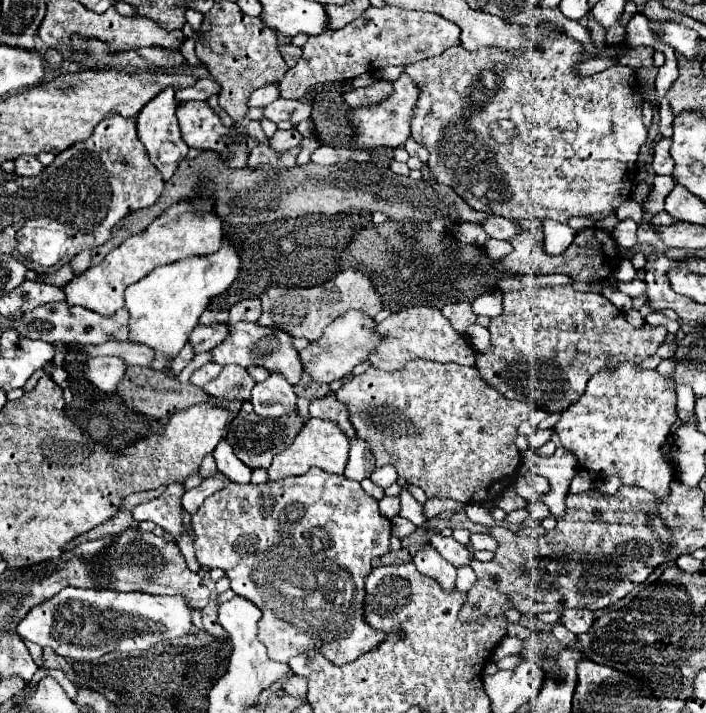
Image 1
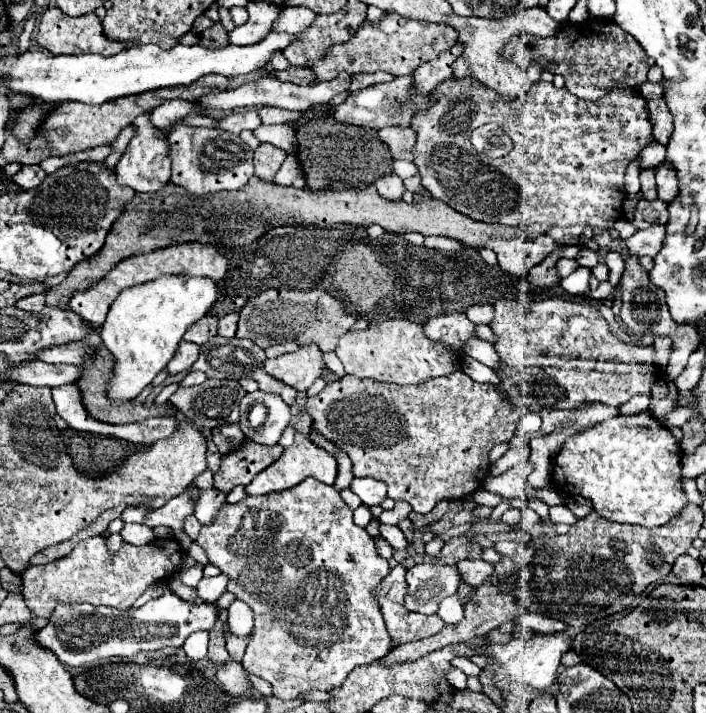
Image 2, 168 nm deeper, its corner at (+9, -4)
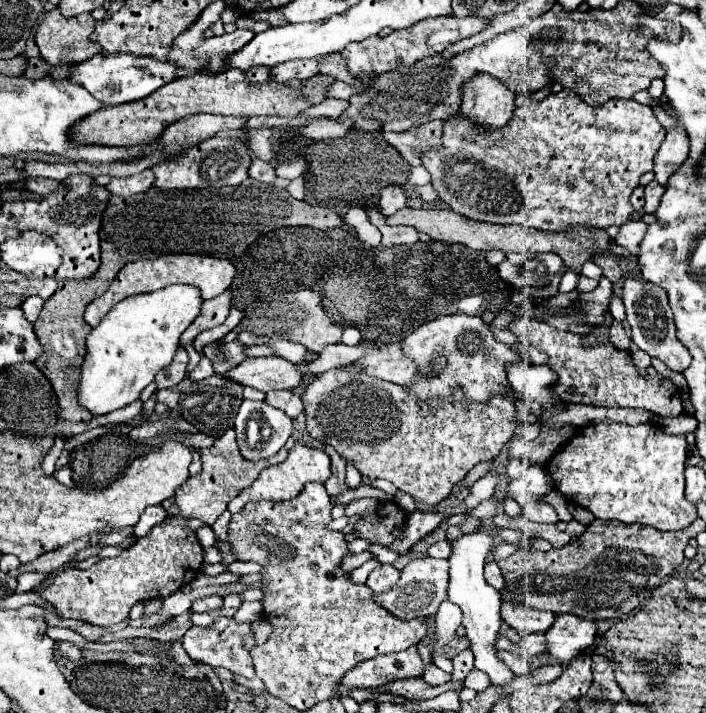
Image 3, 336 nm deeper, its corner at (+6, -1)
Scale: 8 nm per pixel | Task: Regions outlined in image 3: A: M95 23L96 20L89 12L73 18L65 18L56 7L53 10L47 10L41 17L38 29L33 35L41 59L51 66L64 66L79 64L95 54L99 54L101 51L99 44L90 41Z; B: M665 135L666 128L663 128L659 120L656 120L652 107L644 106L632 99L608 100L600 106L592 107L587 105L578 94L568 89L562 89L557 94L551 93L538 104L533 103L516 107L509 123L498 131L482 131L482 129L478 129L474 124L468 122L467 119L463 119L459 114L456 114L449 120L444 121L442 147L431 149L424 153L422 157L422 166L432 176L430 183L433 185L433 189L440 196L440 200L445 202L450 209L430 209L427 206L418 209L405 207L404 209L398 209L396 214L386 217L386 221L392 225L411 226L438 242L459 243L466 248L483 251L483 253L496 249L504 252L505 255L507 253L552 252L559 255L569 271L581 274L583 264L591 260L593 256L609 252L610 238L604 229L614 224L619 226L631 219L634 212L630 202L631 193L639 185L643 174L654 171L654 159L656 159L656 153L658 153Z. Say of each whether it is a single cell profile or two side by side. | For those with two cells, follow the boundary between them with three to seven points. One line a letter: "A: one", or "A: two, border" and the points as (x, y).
A: one
B: two, border (449, 209), (476, 221), (518, 224), (550, 232), (583, 227), (603, 229)

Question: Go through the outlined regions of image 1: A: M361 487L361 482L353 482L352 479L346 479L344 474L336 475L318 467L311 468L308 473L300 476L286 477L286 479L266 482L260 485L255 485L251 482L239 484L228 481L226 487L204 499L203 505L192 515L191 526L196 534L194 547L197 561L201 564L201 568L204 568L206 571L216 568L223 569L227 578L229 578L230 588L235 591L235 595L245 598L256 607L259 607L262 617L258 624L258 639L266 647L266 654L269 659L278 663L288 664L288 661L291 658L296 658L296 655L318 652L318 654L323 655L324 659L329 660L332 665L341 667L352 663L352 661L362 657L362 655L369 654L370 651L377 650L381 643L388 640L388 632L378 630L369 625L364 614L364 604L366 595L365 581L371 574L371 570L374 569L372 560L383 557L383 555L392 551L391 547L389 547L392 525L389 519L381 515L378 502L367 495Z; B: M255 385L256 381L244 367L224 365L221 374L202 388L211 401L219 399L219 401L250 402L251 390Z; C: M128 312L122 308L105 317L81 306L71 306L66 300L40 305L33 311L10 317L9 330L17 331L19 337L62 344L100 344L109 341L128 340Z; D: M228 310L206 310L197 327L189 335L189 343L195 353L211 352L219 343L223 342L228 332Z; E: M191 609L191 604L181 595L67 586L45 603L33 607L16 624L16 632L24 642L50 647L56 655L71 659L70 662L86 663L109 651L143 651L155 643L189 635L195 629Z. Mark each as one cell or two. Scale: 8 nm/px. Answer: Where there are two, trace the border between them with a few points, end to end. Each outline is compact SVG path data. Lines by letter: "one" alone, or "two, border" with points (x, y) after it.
A: one
B: one
C: one
D: two, border (198, 324), (213, 323), (227, 324)
E: one

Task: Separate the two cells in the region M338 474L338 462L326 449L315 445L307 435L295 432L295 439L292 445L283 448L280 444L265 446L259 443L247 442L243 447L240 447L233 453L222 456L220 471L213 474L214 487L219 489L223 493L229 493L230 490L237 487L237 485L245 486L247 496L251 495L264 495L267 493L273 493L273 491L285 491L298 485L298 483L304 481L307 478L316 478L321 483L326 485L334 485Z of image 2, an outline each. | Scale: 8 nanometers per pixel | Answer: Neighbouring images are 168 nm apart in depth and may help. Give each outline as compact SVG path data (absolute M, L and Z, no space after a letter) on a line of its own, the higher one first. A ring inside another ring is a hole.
M295 432L295 439L292 445L284 448L282 455L276 459L275 463L271 463L260 471L251 483L245 486L247 496L264 495L273 493L273 491L285 491L298 485L307 478L316 478L326 485L334 485L338 474L338 462L326 449L315 445L307 435Z
M247 442L233 453L222 456L220 471L213 474L214 487L229 493L237 485L246 486L252 479L282 455L280 444L265 446Z

